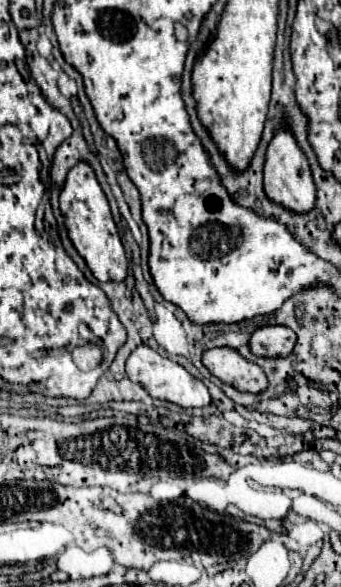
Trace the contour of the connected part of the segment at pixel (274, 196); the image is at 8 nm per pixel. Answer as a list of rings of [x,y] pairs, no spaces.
[[[279,130],[267,148],[265,160],[265,194],[269,200],[293,210],[295,214],[307,214],[315,206],[315,184],[303,150],[297,146],[295,138],[287,130]]]

